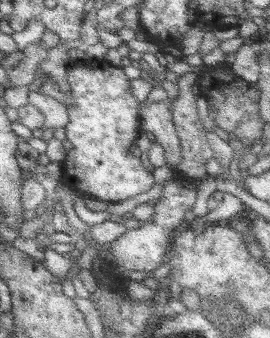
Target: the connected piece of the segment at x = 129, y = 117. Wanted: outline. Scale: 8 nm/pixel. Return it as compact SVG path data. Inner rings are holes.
M80 62L76 70L67 71L67 81L70 84L71 94L64 90L64 82L60 78L48 77L42 84L40 92L62 102L69 113L70 122L65 127L67 139L73 144L73 149L65 160L68 174L78 184L72 184L76 191L82 195L98 197L109 203L124 202L128 198L140 197L140 194L152 190L156 184L153 172L144 166L142 158L133 153L133 145L143 132L143 119L140 114L142 102L136 100L132 92L132 80L127 72L114 62Z

